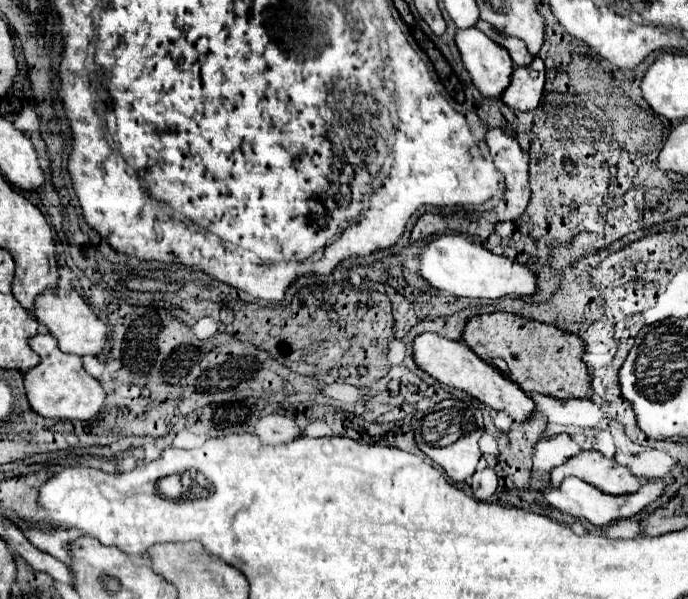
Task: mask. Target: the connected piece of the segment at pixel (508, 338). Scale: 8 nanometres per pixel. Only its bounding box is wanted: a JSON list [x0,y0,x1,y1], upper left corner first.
[463,312,591,400]

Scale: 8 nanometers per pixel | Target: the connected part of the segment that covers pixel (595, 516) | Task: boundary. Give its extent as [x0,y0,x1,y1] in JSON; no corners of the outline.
[543,480,665,526]

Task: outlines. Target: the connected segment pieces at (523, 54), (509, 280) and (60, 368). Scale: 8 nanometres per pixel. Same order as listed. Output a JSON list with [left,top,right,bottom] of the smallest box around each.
[[475,20,535,66],[417,234,537,300],[23,334,105,420]]

